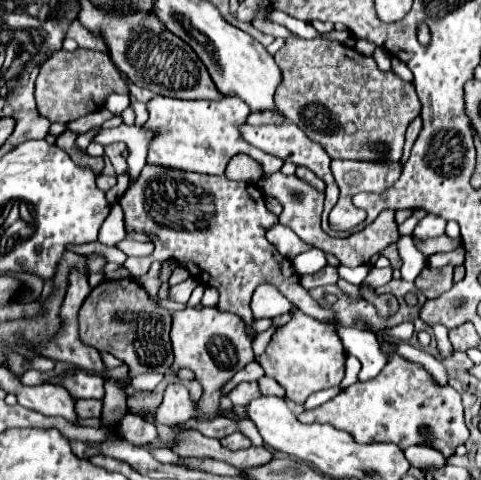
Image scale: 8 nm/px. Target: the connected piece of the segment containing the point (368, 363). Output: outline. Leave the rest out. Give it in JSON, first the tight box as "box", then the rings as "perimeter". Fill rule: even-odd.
{"box":[339,327,387,381],"perimeter":[[[339,327],[339,335],[345,351],[361,361],[359,381],[369,381],[377,377],[379,371],[383,369],[383,363],[387,361],[385,361],[385,355],[379,351],[379,341],[375,333],[359,331],[351,327]]]}

